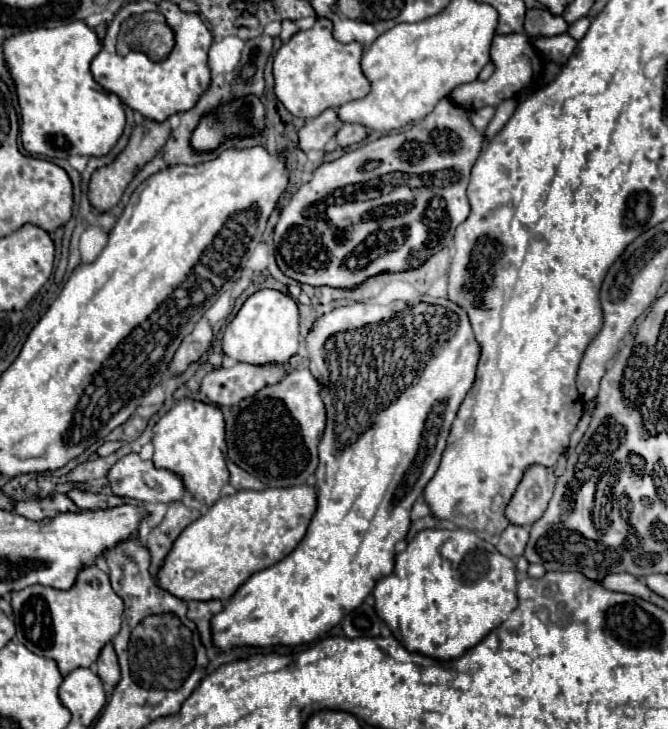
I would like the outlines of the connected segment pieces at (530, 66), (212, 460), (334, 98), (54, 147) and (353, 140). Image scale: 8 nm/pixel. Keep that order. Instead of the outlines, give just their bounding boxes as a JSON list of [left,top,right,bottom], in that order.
[[451,32,543,110],[153,398,229,506],[273,18,369,118],[5,22,125,158],[337,124,369,148]]

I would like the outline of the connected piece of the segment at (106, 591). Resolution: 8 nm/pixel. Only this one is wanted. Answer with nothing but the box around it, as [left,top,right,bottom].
[11,566,123,676]

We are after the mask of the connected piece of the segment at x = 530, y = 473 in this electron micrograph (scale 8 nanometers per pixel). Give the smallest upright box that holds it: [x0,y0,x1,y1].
[505,464,555,526]

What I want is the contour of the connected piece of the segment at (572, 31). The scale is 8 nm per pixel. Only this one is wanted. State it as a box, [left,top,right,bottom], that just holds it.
[567,18,589,40]

